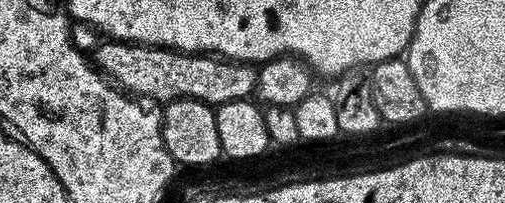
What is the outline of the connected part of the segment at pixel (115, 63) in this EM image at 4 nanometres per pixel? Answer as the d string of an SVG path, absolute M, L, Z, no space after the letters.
M104 38L99 41L93 52L93 66L126 94L152 104L159 103L155 105L192 99L217 108L229 101L251 99L257 85L257 70L252 64L237 63L234 59L216 57L210 53L146 47L143 43L126 43L120 39Z

